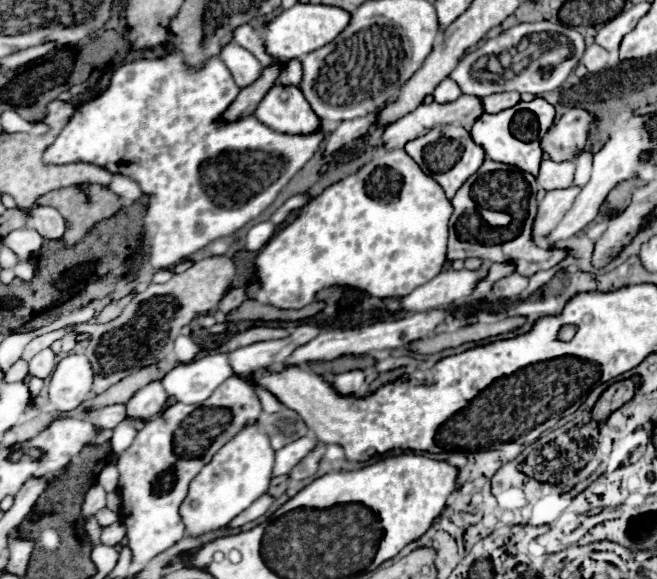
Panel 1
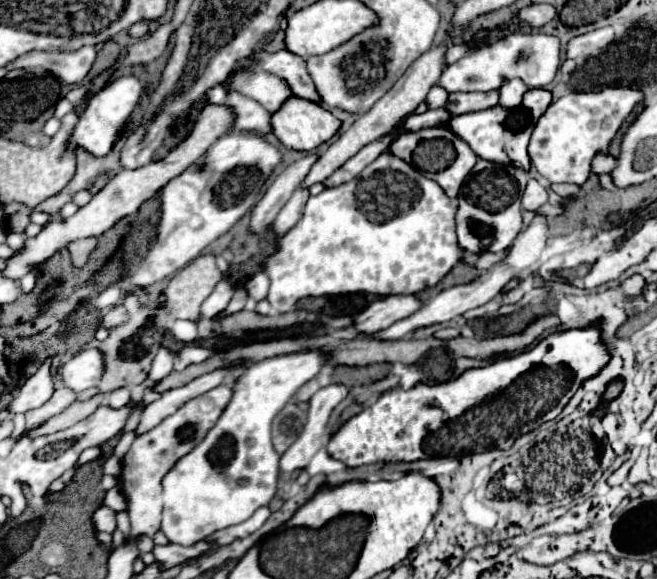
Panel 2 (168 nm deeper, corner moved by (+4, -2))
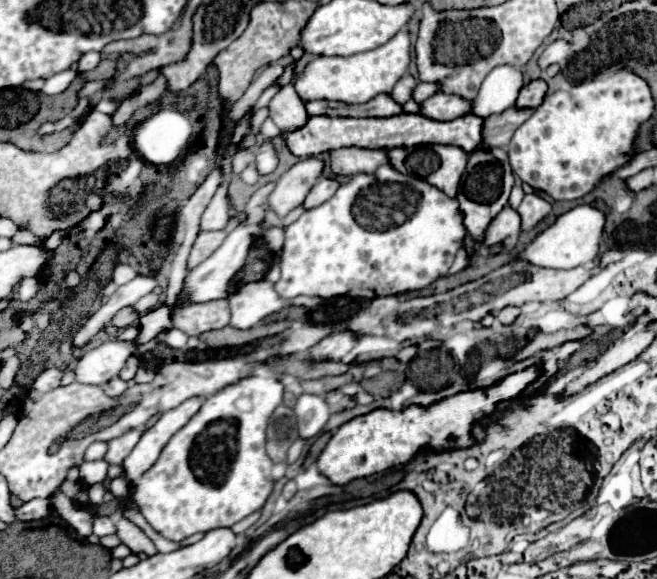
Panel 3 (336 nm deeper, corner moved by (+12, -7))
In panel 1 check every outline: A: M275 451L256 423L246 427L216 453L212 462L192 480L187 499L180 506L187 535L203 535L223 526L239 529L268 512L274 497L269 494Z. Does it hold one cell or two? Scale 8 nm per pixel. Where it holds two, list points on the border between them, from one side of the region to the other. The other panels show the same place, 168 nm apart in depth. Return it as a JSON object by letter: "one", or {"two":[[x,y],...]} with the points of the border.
{"A":{"two":[[268,492],[265,491],[260,495],[238,514],[229,525]]}}

